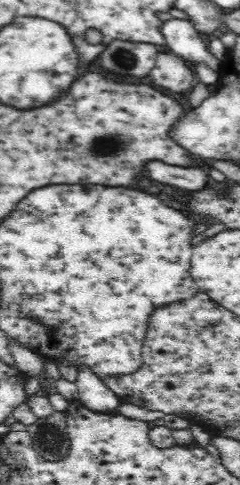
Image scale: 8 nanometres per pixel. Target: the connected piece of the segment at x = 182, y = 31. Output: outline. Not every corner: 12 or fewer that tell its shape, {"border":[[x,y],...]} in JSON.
{"border":[[169,19],[165,44],[186,64],[204,60],[217,70],[220,60],[207,50],[189,20]]}

